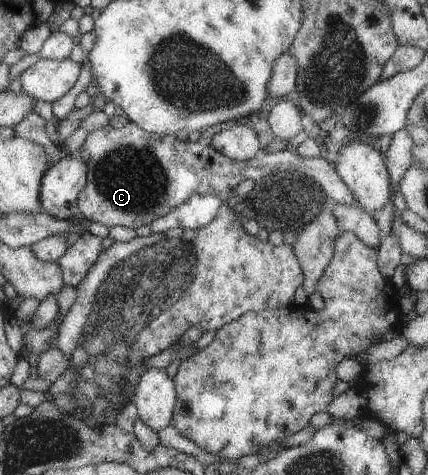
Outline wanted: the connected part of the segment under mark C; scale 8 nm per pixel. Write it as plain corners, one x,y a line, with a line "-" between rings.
129,122
122,128
113,128
110,125
103,126
87,134
87,138
79,150
79,158
86,160
87,180
86,187
83,188
78,197
78,211
91,222
99,222
111,228
118,225
138,229
145,225
151,225
156,219
169,214
175,208
186,203
191,196
217,194
222,200
231,197
231,190
239,186
243,180
259,180
281,170
291,170
291,172
301,172
311,178
315,178
326,192
327,199
331,203
358,207
359,202
356,195
349,190
349,186
339,178
336,168
327,160
321,157
305,158
289,149
275,151
274,153
261,153
249,160
236,161
231,157
219,152
213,145
201,146
198,142
181,142
173,135
161,136
145,132
138,124

